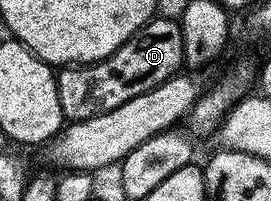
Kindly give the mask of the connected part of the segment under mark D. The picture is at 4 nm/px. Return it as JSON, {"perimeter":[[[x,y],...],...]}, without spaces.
{"perimeter":[[[152,18],[108,58],[95,63],[66,65],[57,72],[56,93],[60,97],[63,120],[74,124],[109,113],[179,74],[183,63],[183,33],[179,20]]]}

